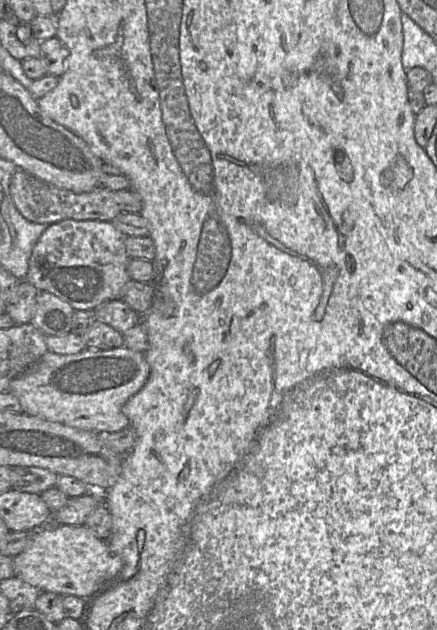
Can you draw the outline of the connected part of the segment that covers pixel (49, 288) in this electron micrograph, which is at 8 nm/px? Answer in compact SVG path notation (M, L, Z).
M64 219L55 223L50 224L45 231L41 234L40 238L33 247L31 256L28 262L28 271L25 276L25 280L32 284L36 289L45 292L49 292L63 301L67 302L74 310L92 311L95 307L105 301L119 300L121 297L122 289L125 284L130 280L127 266L130 258L128 257L125 249L125 234L118 231L112 224L111 221L98 221L98 220L73 220Z

